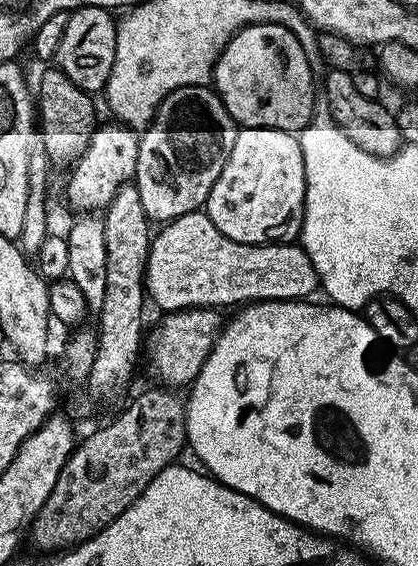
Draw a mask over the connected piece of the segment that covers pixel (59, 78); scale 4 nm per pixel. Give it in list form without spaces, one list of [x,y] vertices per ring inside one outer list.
[[[57,68],[46,70],[36,86],[36,118],[40,123],[40,143],[55,167],[69,167],[78,161],[89,146],[90,135],[96,127],[94,121],[95,99],[86,91],[76,88],[68,76]]]

